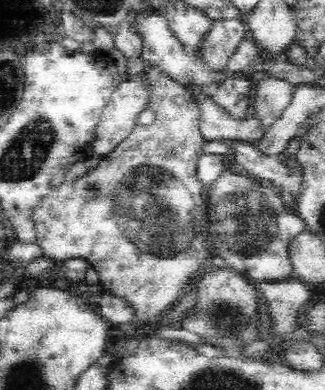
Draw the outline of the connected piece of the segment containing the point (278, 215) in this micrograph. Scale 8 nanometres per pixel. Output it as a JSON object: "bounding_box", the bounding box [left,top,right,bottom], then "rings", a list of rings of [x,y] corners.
{"bounding_box":[207,162,304,284],"rings":[[[226,162],[226,168],[223,170],[221,177],[214,183],[213,189],[207,194],[207,215],[210,219],[210,234],[212,234],[212,228],[215,236],[214,244],[214,252],[216,256],[221,257],[226,261],[225,269],[231,269],[238,274],[242,275],[245,279],[248,279],[253,283],[272,283],[272,284],[286,284],[288,280],[293,278],[293,269],[289,260],[288,246],[292,236],[296,236],[296,234],[300,234],[300,232],[304,232],[304,223],[303,220],[296,215],[296,213],[287,208],[282,204],[279,199],[279,191],[280,188],[277,187],[273,182],[270,181],[260,181],[256,182],[251,178],[246,178],[242,176],[238,176],[234,174],[233,169]]]}

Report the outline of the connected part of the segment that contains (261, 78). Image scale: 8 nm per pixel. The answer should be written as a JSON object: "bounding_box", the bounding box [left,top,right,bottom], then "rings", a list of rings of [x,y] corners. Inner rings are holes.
{"bounding_box":[251,72,296,129],"rings":[[[259,72],[255,93],[252,93],[251,111],[255,111],[264,129],[282,116],[292,102],[296,89],[296,84],[266,72]]]}

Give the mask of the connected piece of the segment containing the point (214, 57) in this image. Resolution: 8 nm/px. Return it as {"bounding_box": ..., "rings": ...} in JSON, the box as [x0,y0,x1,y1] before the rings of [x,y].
{"bounding_box":[201,17,251,69],"rings":[[[243,17],[213,21],[201,56],[214,68],[225,69],[240,43],[248,38],[251,38],[250,32]]]}

